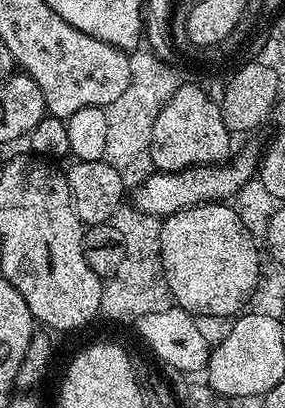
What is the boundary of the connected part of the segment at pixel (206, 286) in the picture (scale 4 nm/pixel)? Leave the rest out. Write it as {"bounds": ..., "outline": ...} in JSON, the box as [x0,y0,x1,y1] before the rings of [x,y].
{"bounds":[161,201,262,319],"outline":[[[224,201],[200,203],[183,212],[182,219],[180,215],[167,216],[162,226],[161,265],[171,302],[194,317],[213,315],[216,319],[224,319],[227,315],[239,316],[259,281],[262,260],[256,248],[257,240],[239,220],[234,207]]]}

